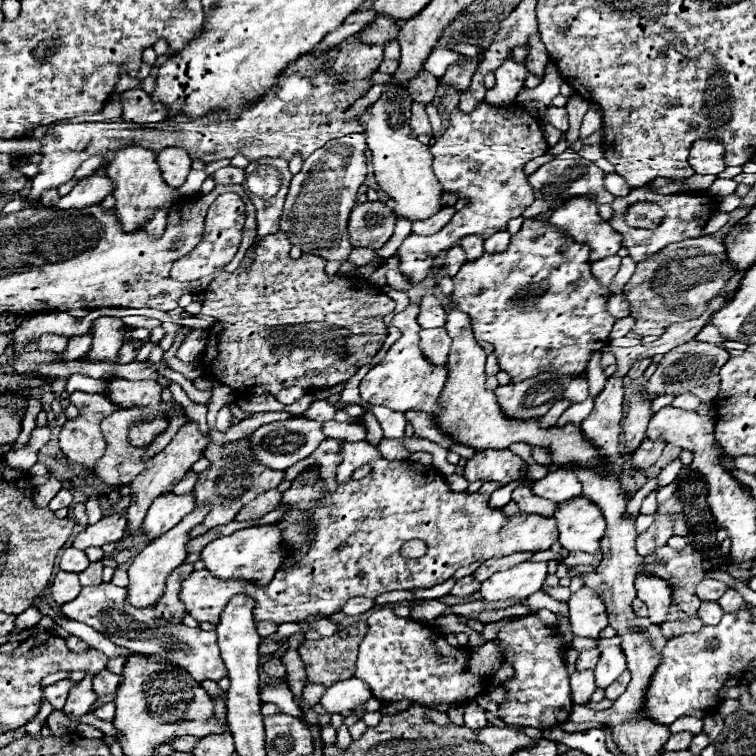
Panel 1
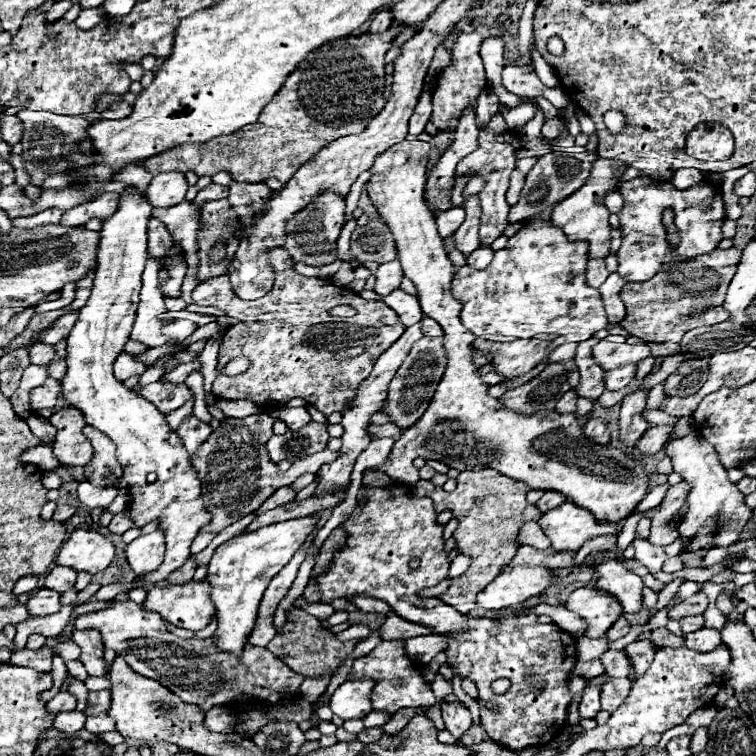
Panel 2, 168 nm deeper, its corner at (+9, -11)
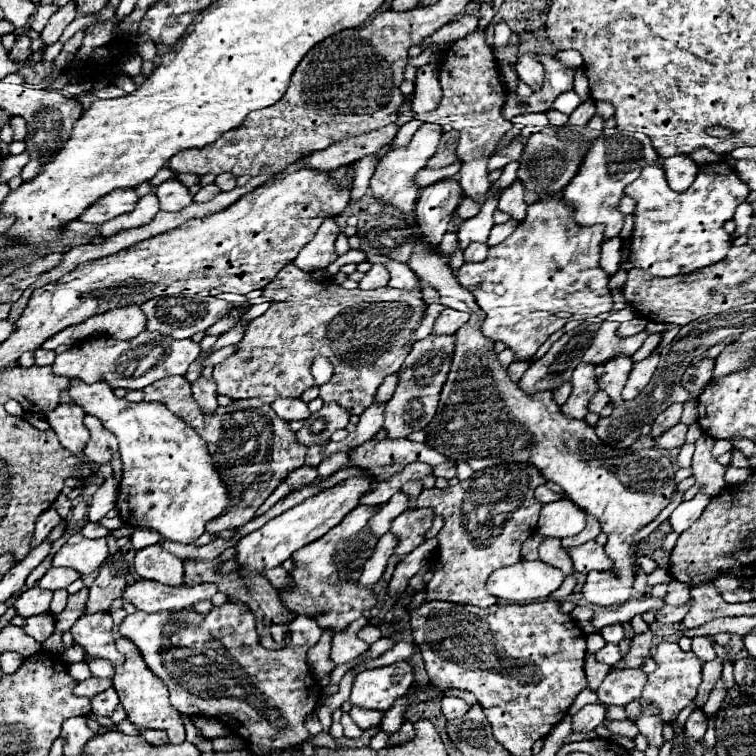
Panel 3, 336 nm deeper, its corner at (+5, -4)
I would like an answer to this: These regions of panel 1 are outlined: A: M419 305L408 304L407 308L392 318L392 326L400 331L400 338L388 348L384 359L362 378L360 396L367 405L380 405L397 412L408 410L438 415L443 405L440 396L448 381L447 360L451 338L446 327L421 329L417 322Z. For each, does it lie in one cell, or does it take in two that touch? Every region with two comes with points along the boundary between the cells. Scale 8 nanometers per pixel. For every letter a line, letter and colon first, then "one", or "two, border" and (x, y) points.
A: two, border (421, 329), (418, 332), (420, 350), (434, 363), (446, 364)

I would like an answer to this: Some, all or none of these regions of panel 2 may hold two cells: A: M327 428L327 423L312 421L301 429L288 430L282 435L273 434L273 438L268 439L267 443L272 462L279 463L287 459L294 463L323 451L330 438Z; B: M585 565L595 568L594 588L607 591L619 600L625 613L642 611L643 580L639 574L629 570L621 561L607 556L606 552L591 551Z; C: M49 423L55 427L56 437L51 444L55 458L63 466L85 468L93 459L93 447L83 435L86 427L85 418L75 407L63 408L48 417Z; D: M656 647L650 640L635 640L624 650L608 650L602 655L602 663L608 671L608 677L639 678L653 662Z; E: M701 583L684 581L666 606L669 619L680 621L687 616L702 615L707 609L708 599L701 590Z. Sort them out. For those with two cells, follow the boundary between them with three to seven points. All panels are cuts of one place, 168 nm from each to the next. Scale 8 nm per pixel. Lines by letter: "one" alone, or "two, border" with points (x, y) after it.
A: one
B: one
C: one
D: two, border (623, 650), (626, 652), (627, 658), (631, 663), (633, 677)
E: two, border (700, 590), (679, 601), (667, 612)

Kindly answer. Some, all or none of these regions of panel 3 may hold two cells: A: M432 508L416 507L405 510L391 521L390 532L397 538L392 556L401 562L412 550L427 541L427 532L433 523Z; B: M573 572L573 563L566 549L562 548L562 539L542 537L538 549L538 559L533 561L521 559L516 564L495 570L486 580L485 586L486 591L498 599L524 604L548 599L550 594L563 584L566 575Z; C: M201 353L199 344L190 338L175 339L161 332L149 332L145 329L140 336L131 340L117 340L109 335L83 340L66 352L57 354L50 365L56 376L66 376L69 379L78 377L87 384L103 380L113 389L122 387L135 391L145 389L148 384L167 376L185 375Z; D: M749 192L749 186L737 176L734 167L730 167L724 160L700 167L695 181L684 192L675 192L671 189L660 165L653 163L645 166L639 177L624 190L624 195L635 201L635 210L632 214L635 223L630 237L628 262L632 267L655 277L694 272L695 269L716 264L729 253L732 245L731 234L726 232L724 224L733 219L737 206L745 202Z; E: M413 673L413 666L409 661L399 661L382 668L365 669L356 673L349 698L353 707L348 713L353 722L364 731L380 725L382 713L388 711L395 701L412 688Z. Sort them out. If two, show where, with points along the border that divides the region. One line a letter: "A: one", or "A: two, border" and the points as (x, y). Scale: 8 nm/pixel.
A: one
B: two, border (538, 559), (540, 558), (558, 567), (565, 575)
C: one
D: one
E: two, border (353, 707), (377, 709), (381, 713)

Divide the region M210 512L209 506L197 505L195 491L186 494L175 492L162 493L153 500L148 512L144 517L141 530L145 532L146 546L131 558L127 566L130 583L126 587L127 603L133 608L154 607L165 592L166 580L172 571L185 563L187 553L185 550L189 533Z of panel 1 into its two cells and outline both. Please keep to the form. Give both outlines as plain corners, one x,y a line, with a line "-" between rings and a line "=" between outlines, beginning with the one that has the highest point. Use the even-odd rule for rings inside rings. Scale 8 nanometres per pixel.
173,491
157,496
142,523
145,540
151,542
174,528
184,516
194,511
196,505
195,491
186,494
175,494
=
196,505
194,511
184,516
174,528
165,532
159,538
147,542
146,546
131,558
129,565
127,566
128,577
130,583
126,587
127,590
127,603
133,608
148,608
154,607
156,602
160,600
165,592
166,580
172,571
179,568
182,563
185,563
187,553
185,550
188,540
191,539
189,533
201,522
205,521
205,518
210,512
207,505

